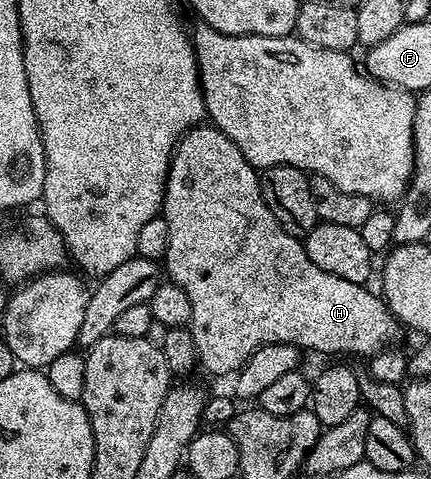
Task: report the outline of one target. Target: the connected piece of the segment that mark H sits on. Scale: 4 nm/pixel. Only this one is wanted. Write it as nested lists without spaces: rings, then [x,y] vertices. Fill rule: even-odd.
[[[200,123],[179,138],[174,153],[171,154],[171,166],[167,172],[167,186],[163,192],[163,207],[161,216],[169,223],[169,247],[165,258],[165,273],[170,284],[181,287],[185,295],[189,295],[191,308],[191,324],[189,326],[195,344],[195,355],[200,366],[204,365],[211,373],[238,374],[243,364],[261,347],[273,343],[294,345],[300,350],[312,349],[315,353],[352,353],[355,357],[370,359],[376,353],[382,353],[392,344],[391,341],[401,332],[401,326],[395,316],[387,309],[382,296],[370,293],[367,285],[349,283],[349,279],[337,279],[337,275],[329,275],[329,271],[321,271],[313,259],[309,259],[306,244],[300,238],[294,237],[281,227],[281,223],[273,215],[270,206],[263,197],[263,187],[260,174],[254,165],[249,164],[245,155],[241,155],[238,147],[210,123]]]

